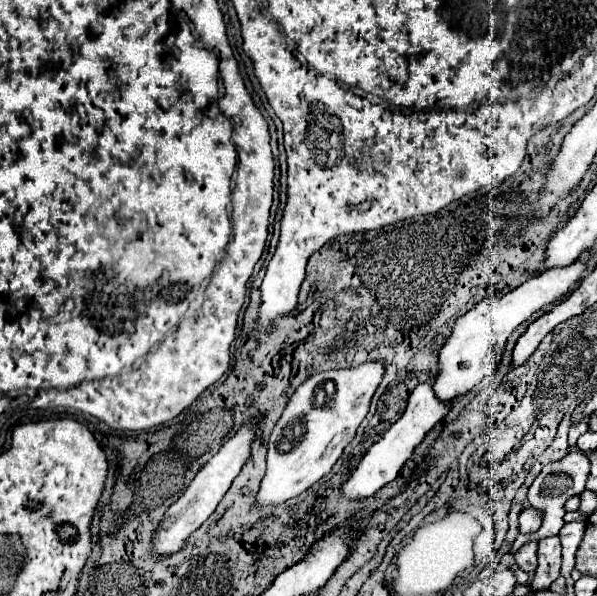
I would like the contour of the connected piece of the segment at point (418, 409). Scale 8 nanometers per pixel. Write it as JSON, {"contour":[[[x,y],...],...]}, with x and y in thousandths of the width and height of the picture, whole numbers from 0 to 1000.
{"contour":[[[722,636],[712,639],[712,643],[705,643],[705,646],[698,646],[695,656],[688,659],[685,673],[682,673],[682,686],[678,686],[678,693],[672,696],[672,703],[668,703],[665,710],[658,710],[655,720],[638,733],[638,740],[631,740],[631,743],[611,760],[611,767],[608,767],[605,777],[601,777],[601,784],[588,794],[588,800],[585,800],[581,810],[575,814],[575,820],[571,820],[575,834],[581,834],[581,837],[618,834],[618,831],[631,827],[638,817],[645,817],[648,810],[655,810],[655,807],[668,797],[668,790],[672,790],[672,784],[678,780],[678,773],[692,763],[695,750],[712,737],[715,723],[719,723],[729,710],[735,710],[735,706],[752,693],[755,680],[759,680],[759,673],[749,676],[749,673],[739,673],[739,669],[729,663],[729,656],[725,656],[725,639],[722,639]]]}

